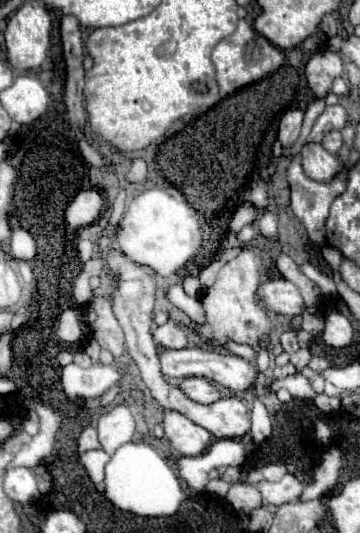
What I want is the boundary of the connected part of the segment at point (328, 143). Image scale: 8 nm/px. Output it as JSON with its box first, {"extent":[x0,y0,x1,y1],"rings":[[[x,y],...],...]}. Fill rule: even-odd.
{"extent":[322,130,342,154],"rings":[[[338,130],[328,132],[328,134],[324,136],[324,140],[322,140],[322,146],[324,146],[328,152],[336,154],[336,152],[342,148],[342,136],[340,136],[340,132],[338,132]]]}

